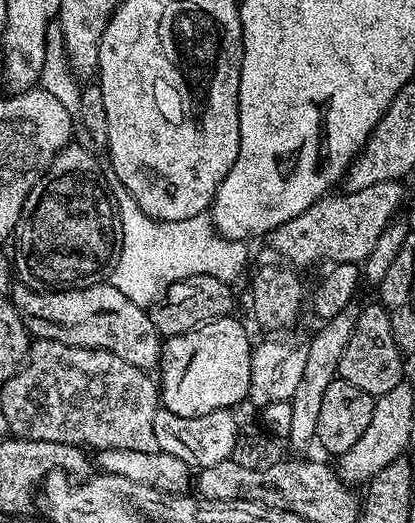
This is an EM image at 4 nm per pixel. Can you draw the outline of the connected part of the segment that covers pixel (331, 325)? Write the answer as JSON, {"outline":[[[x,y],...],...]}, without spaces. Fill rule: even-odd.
{"outline":[[[350,304],[340,311],[330,321],[321,326],[322,330],[305,344],[306,358],[304,359],[304,379],[296,386],[288,404],[292,407],[292,427],[288,431],[288,442],[294,449],[306,449],[316,441],[316,423],[320,419],[320,406],[324,400],[324,391],[328,391],[328,383],[338,377],[340,359],[344,355],[344,347],[348,347],[348,339],[352,339],[354,328],[358,322],[357,304]]]}

